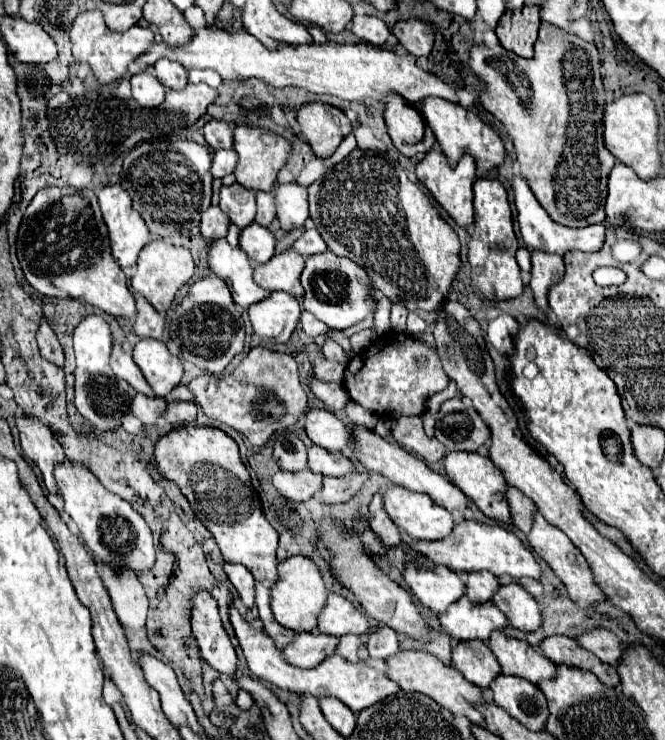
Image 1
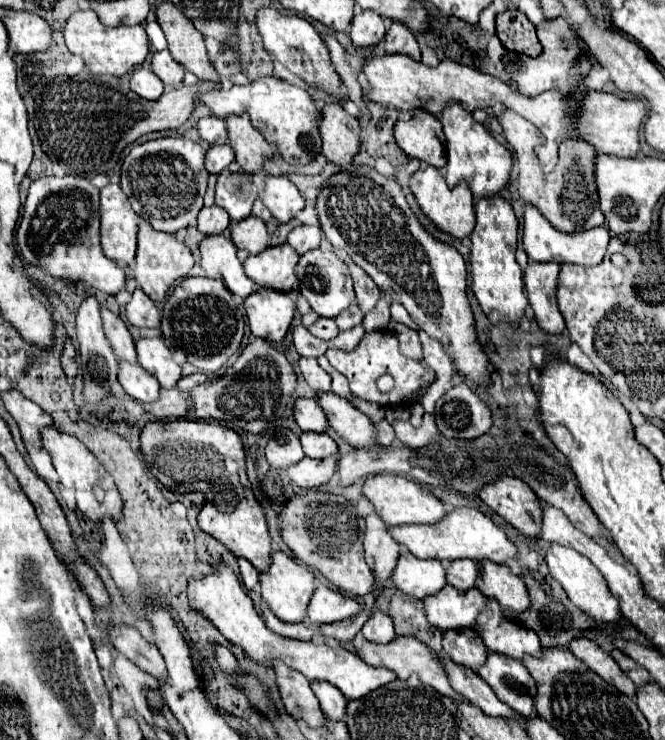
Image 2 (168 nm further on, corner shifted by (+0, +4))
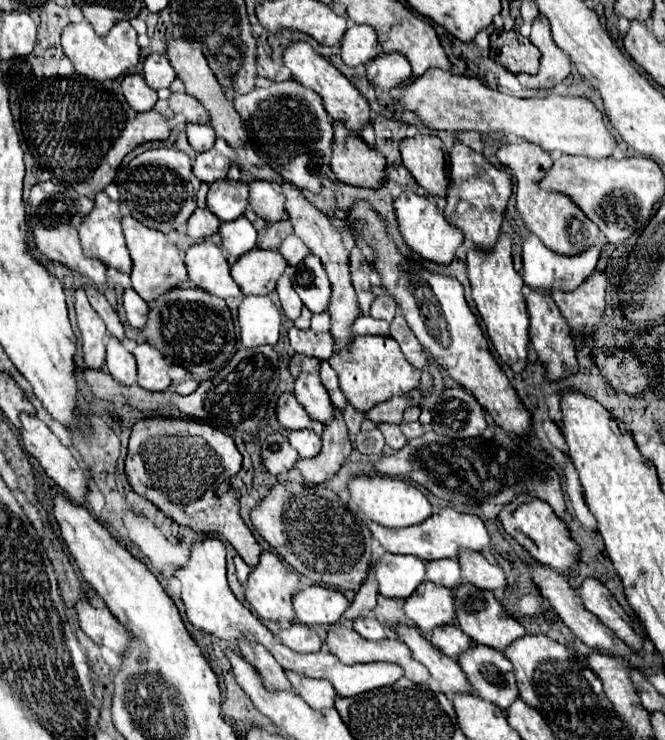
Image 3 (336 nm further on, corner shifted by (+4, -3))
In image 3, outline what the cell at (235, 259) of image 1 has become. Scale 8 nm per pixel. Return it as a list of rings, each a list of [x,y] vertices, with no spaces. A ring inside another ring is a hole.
[[[203,240],[191,246],[187,250],[185,264],[193,286],[203,288],[205,292],[219,298],[241,296],[241,288],[231,276],[229,262],[225,260],[221,248],[215,246],[211,240]]]

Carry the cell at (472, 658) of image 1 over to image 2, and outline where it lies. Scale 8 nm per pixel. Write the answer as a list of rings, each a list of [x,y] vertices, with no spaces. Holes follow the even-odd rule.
[[[447,629],[443,633],[443,651],[455,663],[479,669],[487,659],[487,649],[475,629]]]

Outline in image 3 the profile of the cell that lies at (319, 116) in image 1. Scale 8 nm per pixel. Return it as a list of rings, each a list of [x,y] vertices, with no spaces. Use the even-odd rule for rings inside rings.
[[[333,122],[333,156],[331,170],[339,182],[353,186],[379,188],[385,174],[385,158],[375,148],[369,148],[361,136],[345,128],[343,122]]]

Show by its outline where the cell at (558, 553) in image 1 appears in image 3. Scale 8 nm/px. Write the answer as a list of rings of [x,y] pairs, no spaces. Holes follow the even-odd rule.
[[[585,578],[581,586],[577,586],[577,594],[583,606],[593,612],[605,626],[609,626],[619,640],[623,640],[631,648],[641,650],[643,636],[639,636],[639,630],[635,630],[635,622],[617,604],[605,584],[601,584],[597,578]]]

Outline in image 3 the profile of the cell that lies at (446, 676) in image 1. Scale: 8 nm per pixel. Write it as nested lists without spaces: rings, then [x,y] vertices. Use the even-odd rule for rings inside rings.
[[[341,624],[335,632],[327,634],[329,650],[343,664],[365,664],[365,662],[391,662],[403,668],[403,676],[415,684],[423,684],[429,680],[429,672],[425,666],[413,660],[409,648],[399,638],[385,638],[379,642],[369,642],[361,638],[349,624]]]

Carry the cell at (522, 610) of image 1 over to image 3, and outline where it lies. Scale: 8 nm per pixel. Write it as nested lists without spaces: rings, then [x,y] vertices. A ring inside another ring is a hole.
[[[463,552],[459,558],[459,566],[461,566],[461,576],[465,582],[473,584],[479,590],[505,590],[505,574],[501,570],[501,566],[487,562],[487,558],[483,554],[477,552]]]

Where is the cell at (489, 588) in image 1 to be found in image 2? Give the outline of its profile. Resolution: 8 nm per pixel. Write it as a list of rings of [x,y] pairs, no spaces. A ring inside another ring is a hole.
[[[451,561],[445,565],[447,583],[459,591],[467,591],[475,587],[479,577],[479,565],[475,561]]]

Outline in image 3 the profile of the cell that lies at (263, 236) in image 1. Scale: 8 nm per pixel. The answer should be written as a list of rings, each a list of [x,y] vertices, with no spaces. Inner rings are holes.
[[[241,216],[233,222],[223,222],[219,228],[219,234],[223,238],[223,248],[233,258],[243,256],[257,246],[257,232],[245,216]]]

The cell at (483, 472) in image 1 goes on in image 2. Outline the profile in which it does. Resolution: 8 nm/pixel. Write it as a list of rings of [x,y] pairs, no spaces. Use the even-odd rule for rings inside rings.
[[[501,477],[485,485],[479,497],[525,537],[537,539],[537,533],[541,533],[541,501],[521,479]]]

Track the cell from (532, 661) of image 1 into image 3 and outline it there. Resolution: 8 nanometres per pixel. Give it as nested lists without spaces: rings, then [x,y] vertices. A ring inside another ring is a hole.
[[[461,584],[461,588],[455,588],[455,596],[457,596],[459,628],[475,644],[483,644],[483,646],[489,646],[489,648],[503,652],[511,642],[515,642],[517,638],[527,634],[525,628],[507,614],[507,610],[501,606],[501,602],[497,602],[497,598],[491,592],[481,592],[481,590],[473,588],[473,584]]]

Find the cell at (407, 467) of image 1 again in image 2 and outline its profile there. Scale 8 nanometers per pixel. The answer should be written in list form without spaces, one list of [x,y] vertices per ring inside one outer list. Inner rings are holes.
[[[317,391],[317,401],[329,419],[329,425],[353,447],[373,447],[375,429],[369,417],[351,405],[349,399],[333,391]]]

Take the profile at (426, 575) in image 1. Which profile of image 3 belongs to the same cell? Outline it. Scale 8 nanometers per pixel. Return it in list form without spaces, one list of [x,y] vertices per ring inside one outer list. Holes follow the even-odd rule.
[[[385,554],[375,562],[379,592],[387,598],[407,600],[421,582],[425,582],[425,562],[417,556]]]

